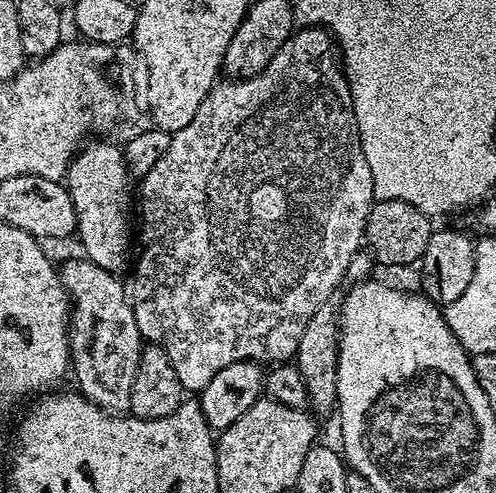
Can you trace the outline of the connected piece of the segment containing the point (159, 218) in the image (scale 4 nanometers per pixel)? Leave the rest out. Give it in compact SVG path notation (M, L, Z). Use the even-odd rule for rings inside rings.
M318 26L296 29L291 39L281 48L281 52L277 52L277 56L273 56L273 60L269 60L269 64L261 73L254 74L251 78L227 80L231 82L223 81L216 81L215 86L205 96L205 100L201 100L201 108L197 108L197 116L193 116L193 120L189 124L185 124L185 128L176 130L171 134L171 143L169 148L165 148L165 156L161 156L161 160L157 160L157 164L153 164L153 168L149 173L142 175L141 178L141 182L143 182L143 231L140 234L138 231L137 238L138 241L139 238L143 241L143 251L140 252L139 263L135 266L135 294L133 290L135 319L137 320L137 328L141 332L146 332L148 335L151 333L155 337L152 339L158 340L163 345L169 360L173 364L173 368L177 372L177 376L181 380L184 391L187 392L191 392L191 390L196 390L196 392L206 390L209 380L213 380L213 376L217 376L217 372L221 372L221 368L229 368L229 364L237 364L238 362L279 364L284 360L294 359L297 344L301 344L301 336L305 336L305 328L309 324L309 320L313 320L313 312L317 312L317 308L328 305L332 301L331 293L338 288L339 281L348 277L347 269L352 260L355 259L355 255L360 253L361 247L364 245L367 232L367 217L371 207L377 201L375 197L375 174L369 172L369 160L365 160L365 152L363 151L361 136L357 128L357 120L355 119L351 85L347 83L347 75L341 65L341 50L330 30Z

